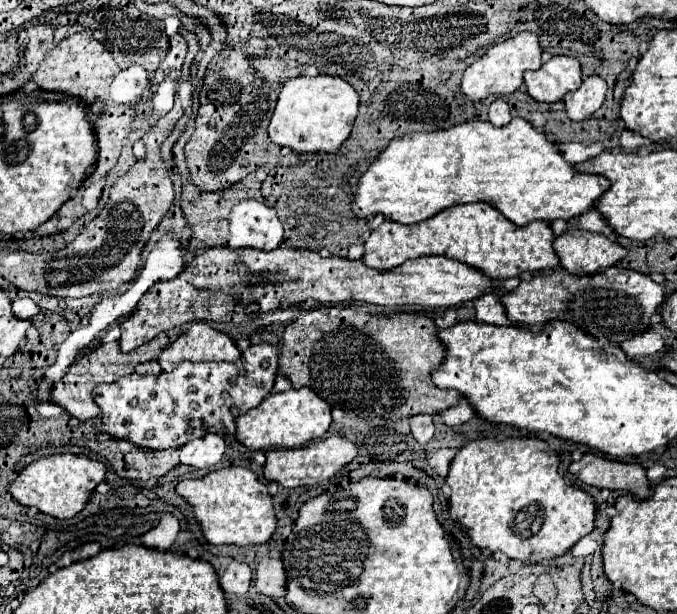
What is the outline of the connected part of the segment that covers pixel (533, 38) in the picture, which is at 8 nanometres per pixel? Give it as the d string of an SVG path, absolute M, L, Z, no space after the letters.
M521 32L505 42L495 44L481 56L477 62L473 62L461 80L461 92L473 100L485 100L489 96L505 96L513 94L523 84L523 72L525 70L537 70L541 66L541 46L537 40L537 34L533 32Z

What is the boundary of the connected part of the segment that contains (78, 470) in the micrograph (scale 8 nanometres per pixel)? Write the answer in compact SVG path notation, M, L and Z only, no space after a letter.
M53 454L27 464L13 480L9 494L23 506L35 506L43 514L55 518L73 518L83 510L89 494L105 480L105 464L77 454Z

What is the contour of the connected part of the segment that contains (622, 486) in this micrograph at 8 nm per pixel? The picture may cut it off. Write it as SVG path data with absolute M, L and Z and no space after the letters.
M585 454L579 462L569 466L569 472L579 476L581 482L609 488L609 490L625 490L637 498L649 498L649 480L645 476L645 468L641 464L625 464L607 460L597 454Z

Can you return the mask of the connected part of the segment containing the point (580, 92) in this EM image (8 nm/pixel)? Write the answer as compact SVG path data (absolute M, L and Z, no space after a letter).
M599 76L585 78L575 92L567 92L567 96L563 98L567 116L571 120L591 118L591 114L599 110L599 106L603 104L605 92L607 92L607 84L603 78Z

